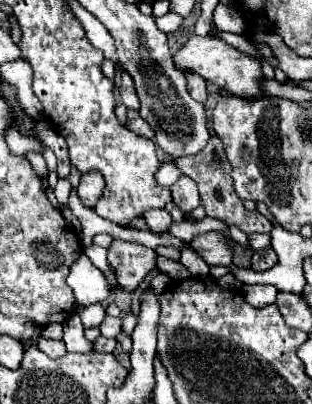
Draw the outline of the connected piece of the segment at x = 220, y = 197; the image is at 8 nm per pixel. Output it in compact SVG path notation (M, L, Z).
M212 136L206 144L204 150L200 150L200 154L194 156L184 156L184 158L174 158L178 170L182 176L192 178L198 184L200 190L200 204L206 208L206 216L212 216L216 220L226 222L228 226L236 226L240 230L244 230L244 234L270 234L272 232L272 222L268 218L264 218L260 212L256 210L246 210L246 206L242 204L240 198L236 198L236 192L232 190L232 176L230 176L230 166L228 166L228 158L222 146L222 140L218 136Z

